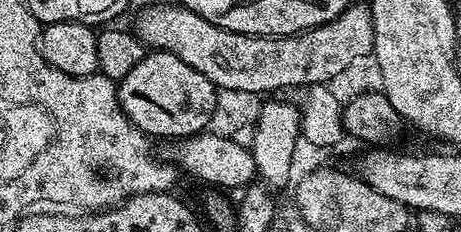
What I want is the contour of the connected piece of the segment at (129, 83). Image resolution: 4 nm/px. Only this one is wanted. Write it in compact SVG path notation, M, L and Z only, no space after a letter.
M153 50L146 53L145 58L127 72L127 76L123 76L117 88L117 99L125 117L131 119L144 134L154 139L180 140L200 134L208 127L218 91L203 72L195 72L195 68L191 68L191 64L183 64L179 56L165 50Z

